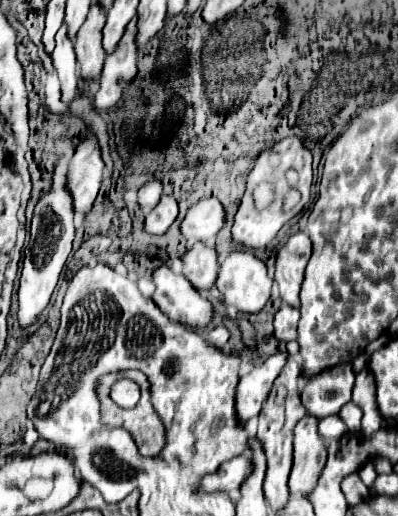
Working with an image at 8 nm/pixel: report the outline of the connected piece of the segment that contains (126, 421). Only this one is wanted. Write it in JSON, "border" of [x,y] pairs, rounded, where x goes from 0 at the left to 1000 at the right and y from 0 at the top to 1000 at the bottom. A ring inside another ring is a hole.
{"border":[[[304,717],[304,721],[264,725],[264,729],[254,729],[254,733],[244,736],[244,752],[239,752],[239,756],[244,756],[244,771],[249,771],[249,779],[254,779],[254,818],[259,818],[264,826],[279,826],[279,829],[314,829],[314,833],[334,845],[334,853],[339,853],[339,860],[344,860],[344,868],[349,868],[349,876],[354,876],[359,884],[379,884],[379,888],[399,884],[399,876],[405,876],[410,864],[415,864],[415,826],[410,826],[405,810],[394,806],[389,791],[384,791],[384,783],[379,783],[379,760],[374,760],[374,736],[369,736],[369,729],[364,729],[359,721],[349,721],[349,717]],[[299,733],[324,733],[324,736],[344,740],[344,744],[354,748],[354,775],[349,775],[349,783],[344,783],[334,795],[309,795],[309,791],[299,791],[299,787],[274,771],[274,748],[279,748],[289,736],[299,736]]]}

